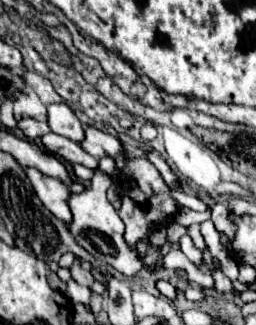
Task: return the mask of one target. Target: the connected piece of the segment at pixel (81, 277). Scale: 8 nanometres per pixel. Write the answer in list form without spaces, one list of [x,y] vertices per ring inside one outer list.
[[[76,258],[76,262],[74,262],[74,266],[70,268],[70,272],[72,272],[72,278],[74,278],[78,284],[88,286],[88,288],[94,284],[94,276],[92,276],[92,272],[80,268],[80,258]]]

